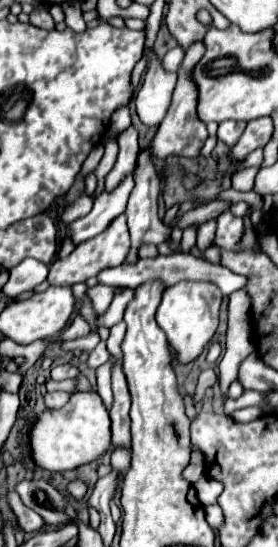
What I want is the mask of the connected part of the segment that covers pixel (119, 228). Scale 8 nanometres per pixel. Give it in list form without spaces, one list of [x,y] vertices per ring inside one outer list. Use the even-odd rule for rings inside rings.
[[[122,213],[100,235],[80,243],[66,259],[54,261],[52,267],[50,267],[50,273],[48,273],[48,283],[50,285],[82,283],[90,277],[96,277],[102,269],[118,267],[124,261],[124,255],[128,255],[128,227],[126,227],[126,215]]]

